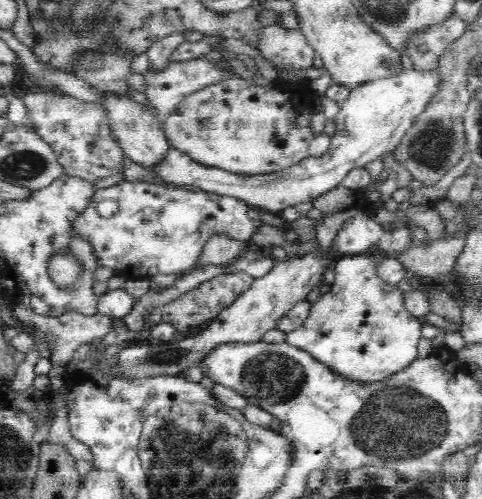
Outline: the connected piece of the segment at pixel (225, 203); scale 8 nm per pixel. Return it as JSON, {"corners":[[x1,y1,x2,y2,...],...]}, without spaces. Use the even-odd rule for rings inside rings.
{"corners":[[122,180,95,190,91,202,69,225,69,238,85,240,87,246,91,246,97,268,109,269,125,281,139,281,153,275,189,271,203,243,215,233,225,233,234,240,249,243,264,223,251,219,248,210,247,202,228,195,166,187,144,180],[103,199,116,201,119,211,111,217,101,217,97,208]]}

